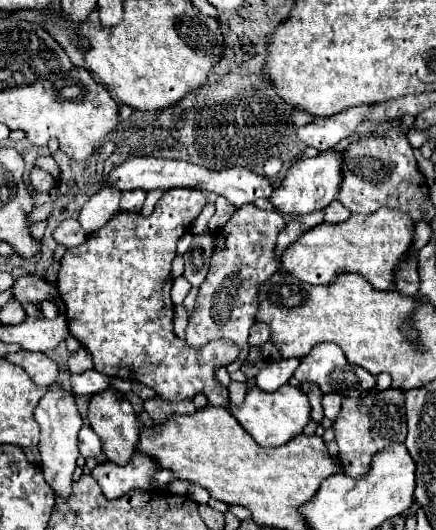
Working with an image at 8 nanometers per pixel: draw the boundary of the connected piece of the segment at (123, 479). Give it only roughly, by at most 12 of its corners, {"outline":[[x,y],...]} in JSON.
{"outline":[[136,449],[126,465],[96,465],[108,499],[152,491],[156,459]]}

